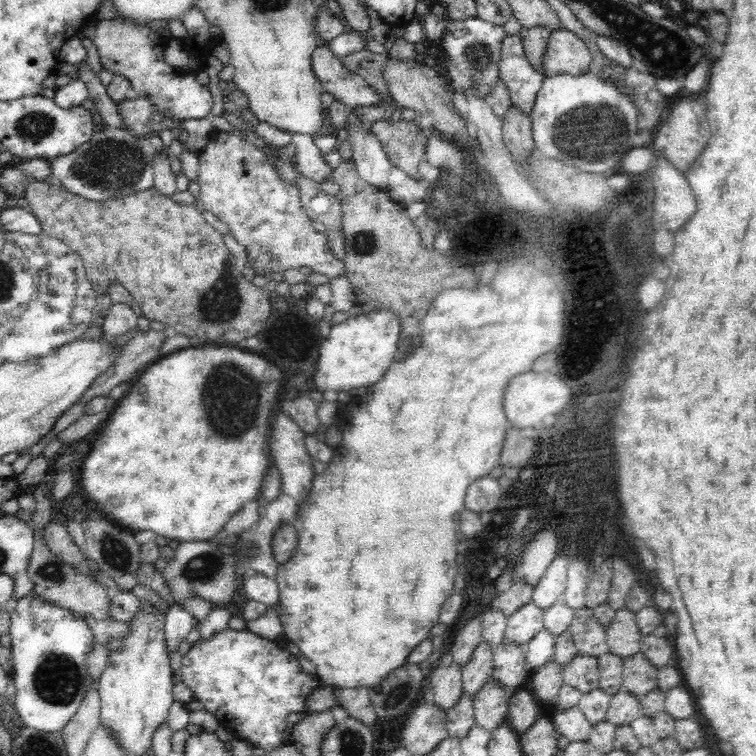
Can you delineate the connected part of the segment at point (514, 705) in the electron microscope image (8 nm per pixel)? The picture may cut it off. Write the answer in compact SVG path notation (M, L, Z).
M527 686L516 690L509 699L507 722L518 736L526 734L539 714L540 706L538 706L537 698L531 694Z

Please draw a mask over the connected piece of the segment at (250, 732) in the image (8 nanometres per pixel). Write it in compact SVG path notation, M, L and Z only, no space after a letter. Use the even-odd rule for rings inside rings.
M226 628L207 639L200 639L182 656L181 680L204 706L206 712L216 716L221 726L232 731L235 739L244 740L254 748L275 750L282 744L290 744L292 730L308 714L308 694L323 686L316 674L306 674L300 670L296 656L282 650L272 639L266 640L252 631Z

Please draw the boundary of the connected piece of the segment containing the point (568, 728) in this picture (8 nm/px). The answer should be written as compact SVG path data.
M578 705L557 710L551 721L559 738L564 736L569 743L587 741L593 727Z

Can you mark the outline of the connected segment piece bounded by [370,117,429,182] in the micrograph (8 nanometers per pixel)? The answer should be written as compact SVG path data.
M385 117L378 122L374 122L370 131L382 142L386 155L396 168L404 171L414 181L425 182L418 172L418 166L426 161L426 147L429 138L416 126L414 121L406 122L406 120L400 119L392 122Z

